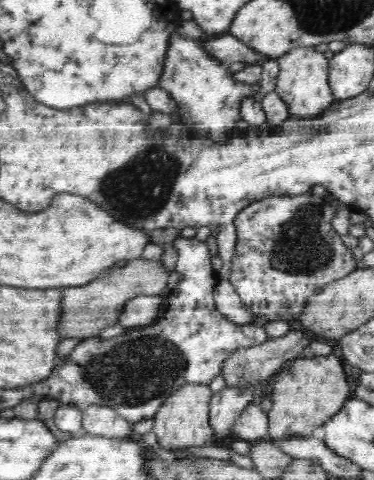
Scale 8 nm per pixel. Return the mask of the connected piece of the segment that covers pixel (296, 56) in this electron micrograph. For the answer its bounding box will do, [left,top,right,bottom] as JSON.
[275,47,336,118]

